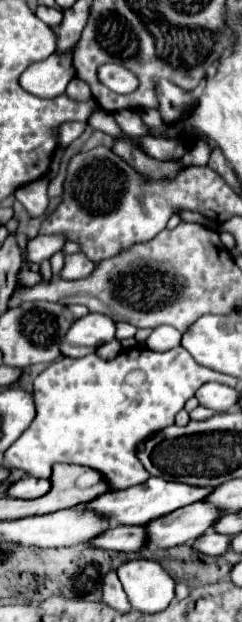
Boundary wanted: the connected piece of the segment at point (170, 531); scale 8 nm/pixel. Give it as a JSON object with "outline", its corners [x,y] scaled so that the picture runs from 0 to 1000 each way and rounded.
{"outline":[[[777,810],[777,817],[736,817],[727,823],[678,826],[628,839],[612,839],[603,849],[603,875],[636,875],[653,881],[711,881],[736,875],[769,875],[802,865],[818,865],[835,855],[851,855],[876,846],[876,836],[893,836],[901,820],[843,810]]]}

